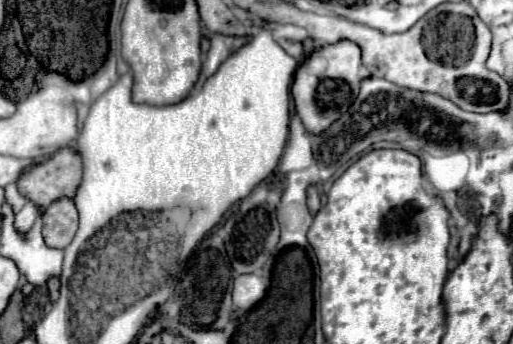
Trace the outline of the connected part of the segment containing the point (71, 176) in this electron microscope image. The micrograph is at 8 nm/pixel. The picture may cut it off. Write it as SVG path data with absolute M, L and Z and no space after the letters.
M62 148L50 160L30 166L18 180L18 186L26 198L30 198L40 210L46 210L46 206L62 194L74 196L80 174L80 156L68 148Z

